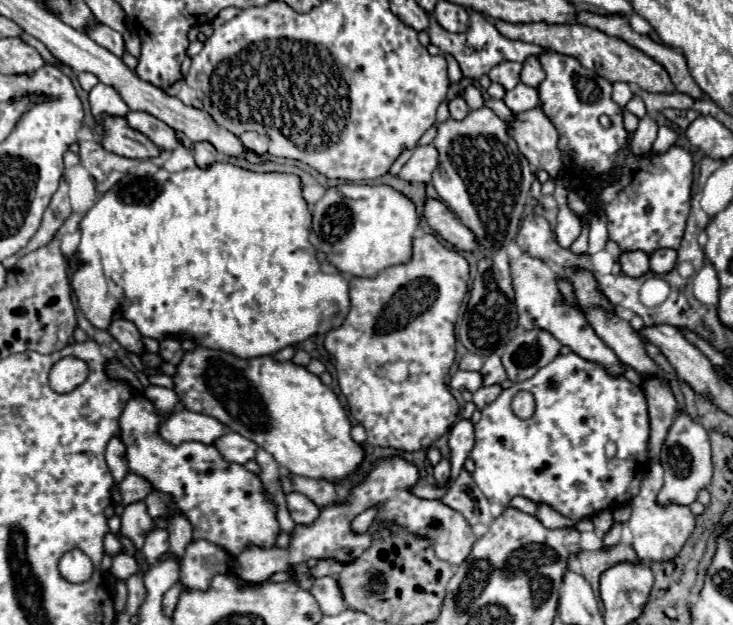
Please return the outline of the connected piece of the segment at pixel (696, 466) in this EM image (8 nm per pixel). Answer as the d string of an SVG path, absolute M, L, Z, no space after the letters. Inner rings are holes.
M678 411L660 453L660 465L664 467L664 487L658 495L660 503L680 503L690 505L696 501L696 495L702 487L708 487L712 481L712 457L710 441L704 427L694 421L688 413Z

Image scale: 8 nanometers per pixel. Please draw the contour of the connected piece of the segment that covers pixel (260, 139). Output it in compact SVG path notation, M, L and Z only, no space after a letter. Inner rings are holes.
M242 133L240 135L240 141L244 143L244 147L248 147L250 151L262 155L268 151L268 137L264 135L258 135L258 133Z

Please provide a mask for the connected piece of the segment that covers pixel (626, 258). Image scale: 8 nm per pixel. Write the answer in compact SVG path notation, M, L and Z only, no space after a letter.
M622 251L618 257L622 273L630 277L640 277L648 273L648 255L644 251Z

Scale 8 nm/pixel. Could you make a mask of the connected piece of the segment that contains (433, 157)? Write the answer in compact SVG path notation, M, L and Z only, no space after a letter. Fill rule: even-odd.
M418 145L412 151L412 157L400 169L398 177L414 183L428 183L432 179L432 171L438 165L438 153L434 145Z

